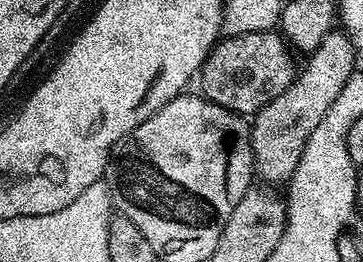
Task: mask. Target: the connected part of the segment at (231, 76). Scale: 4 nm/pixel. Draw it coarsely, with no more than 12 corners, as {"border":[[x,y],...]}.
{"border":[[276,30],[225,35],[199,91],[251,117],[296,79]]}

